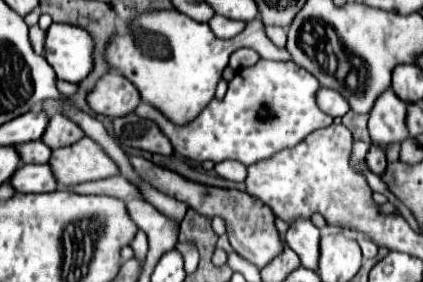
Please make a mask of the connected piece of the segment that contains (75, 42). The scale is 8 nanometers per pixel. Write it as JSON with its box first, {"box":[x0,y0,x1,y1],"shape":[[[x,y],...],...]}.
{"box":[44,22,92,84],"shape":[[[52,22],[46,30],[44,58],[54,68],[56,78],[78,84],[92,70],[92,46],[86,30]]]}

